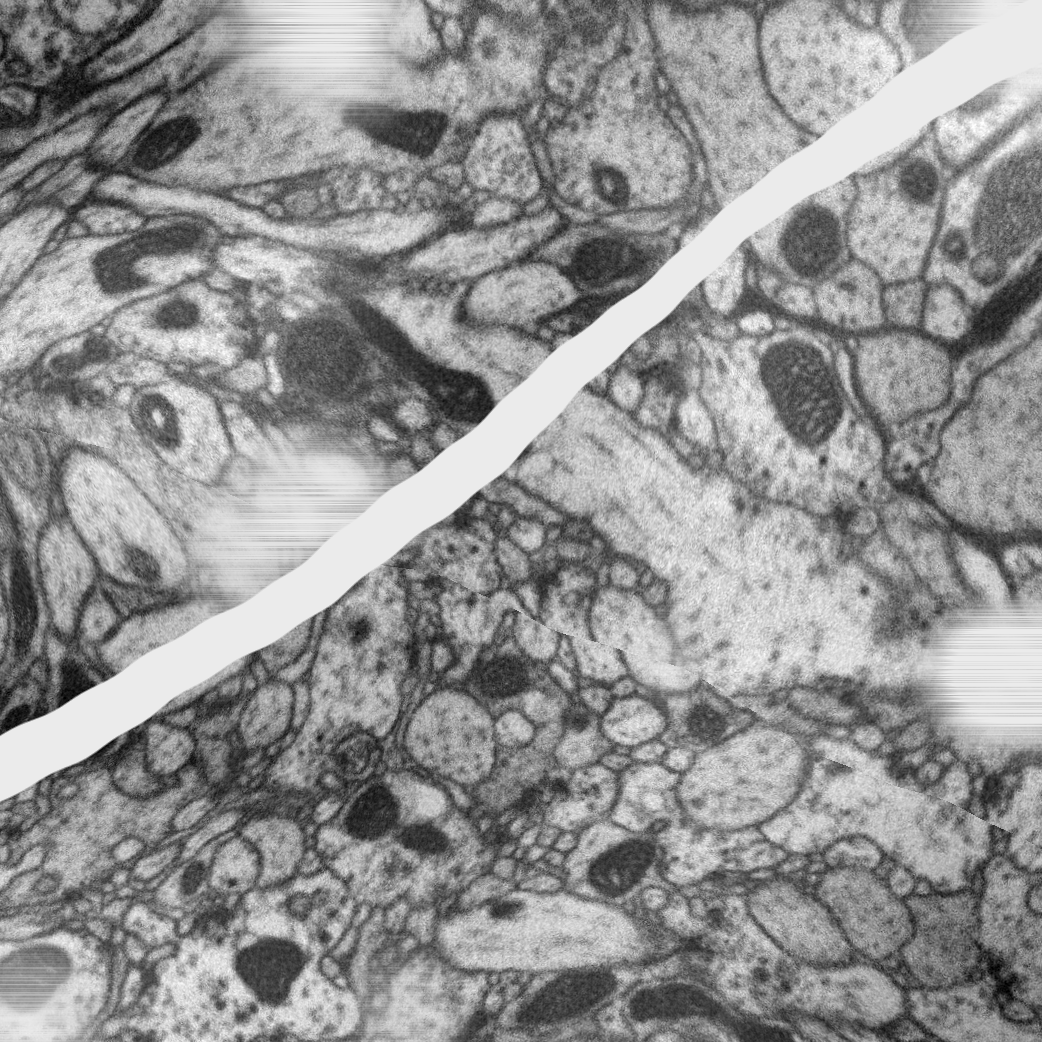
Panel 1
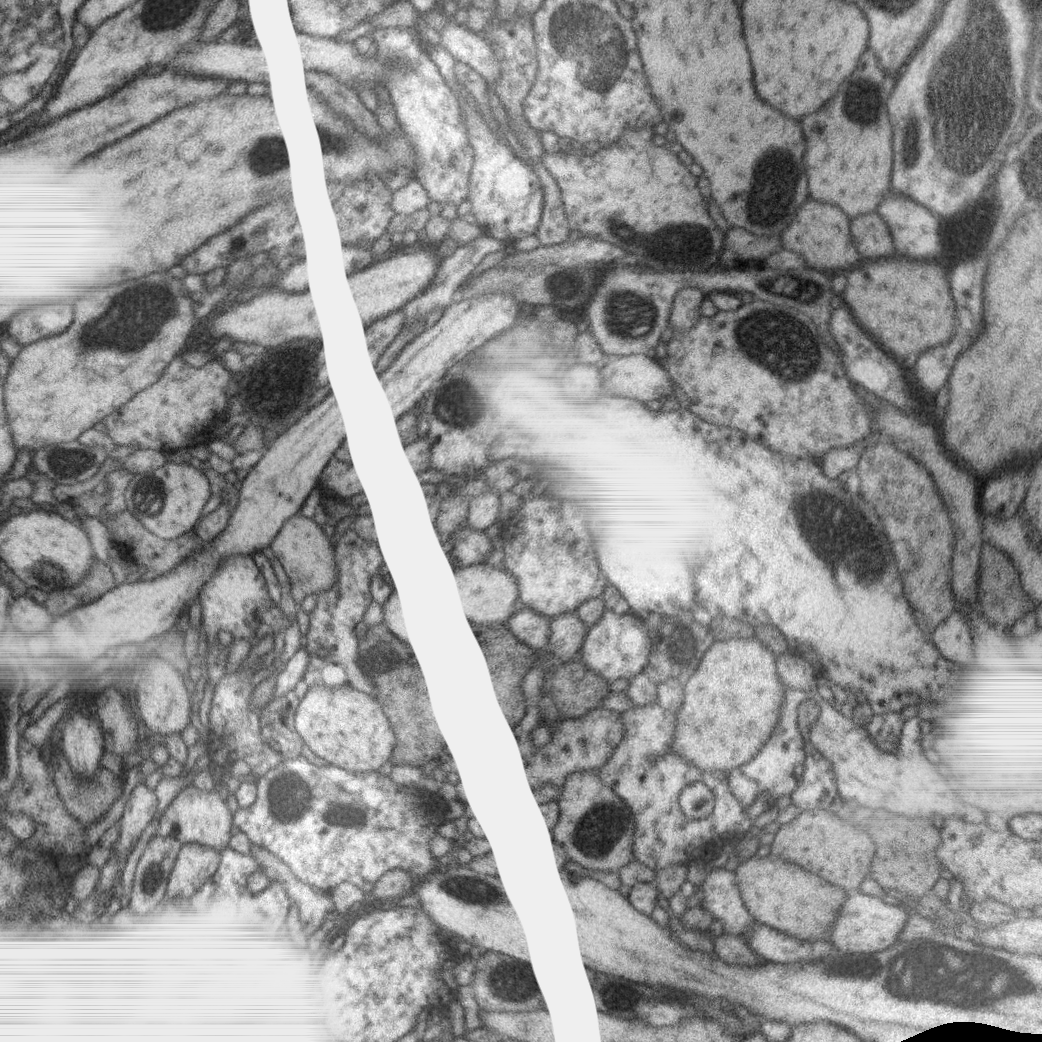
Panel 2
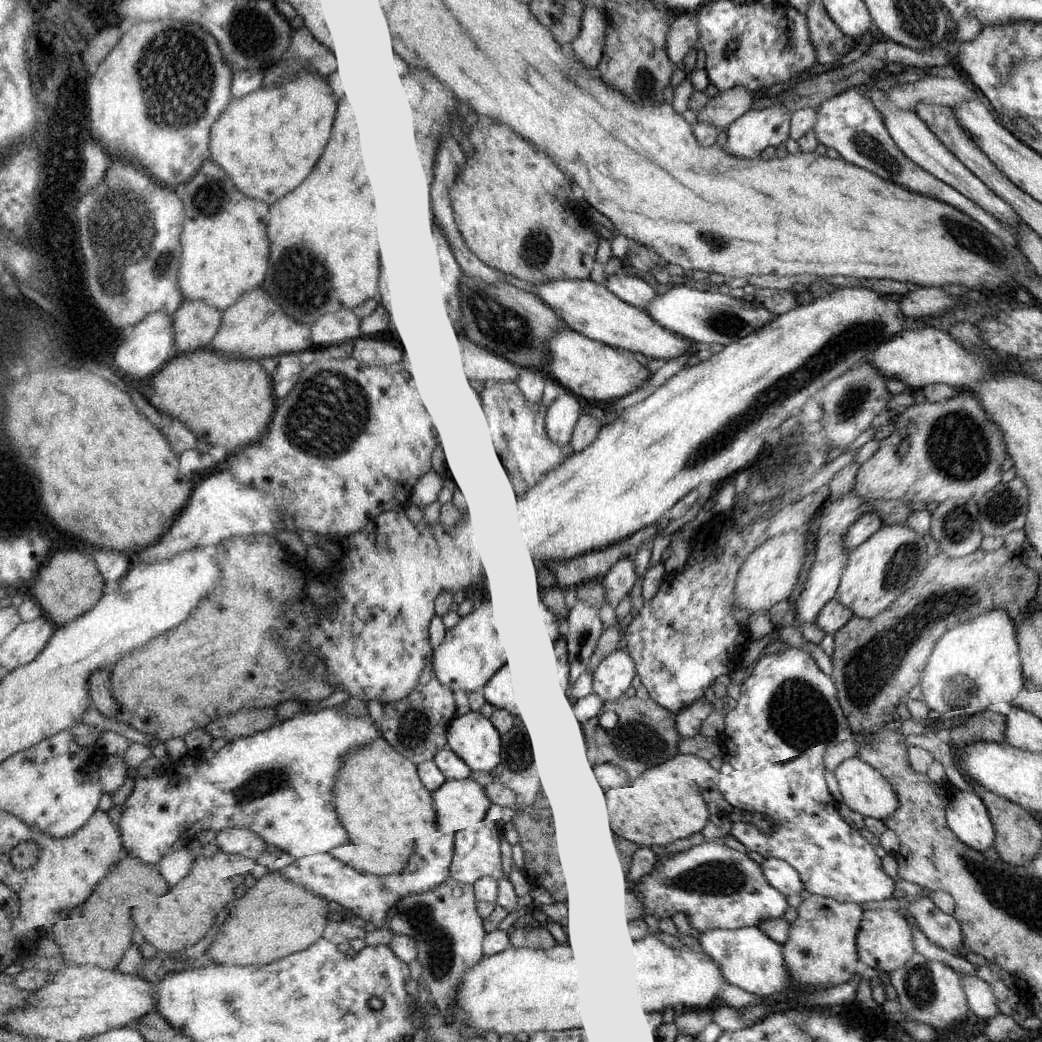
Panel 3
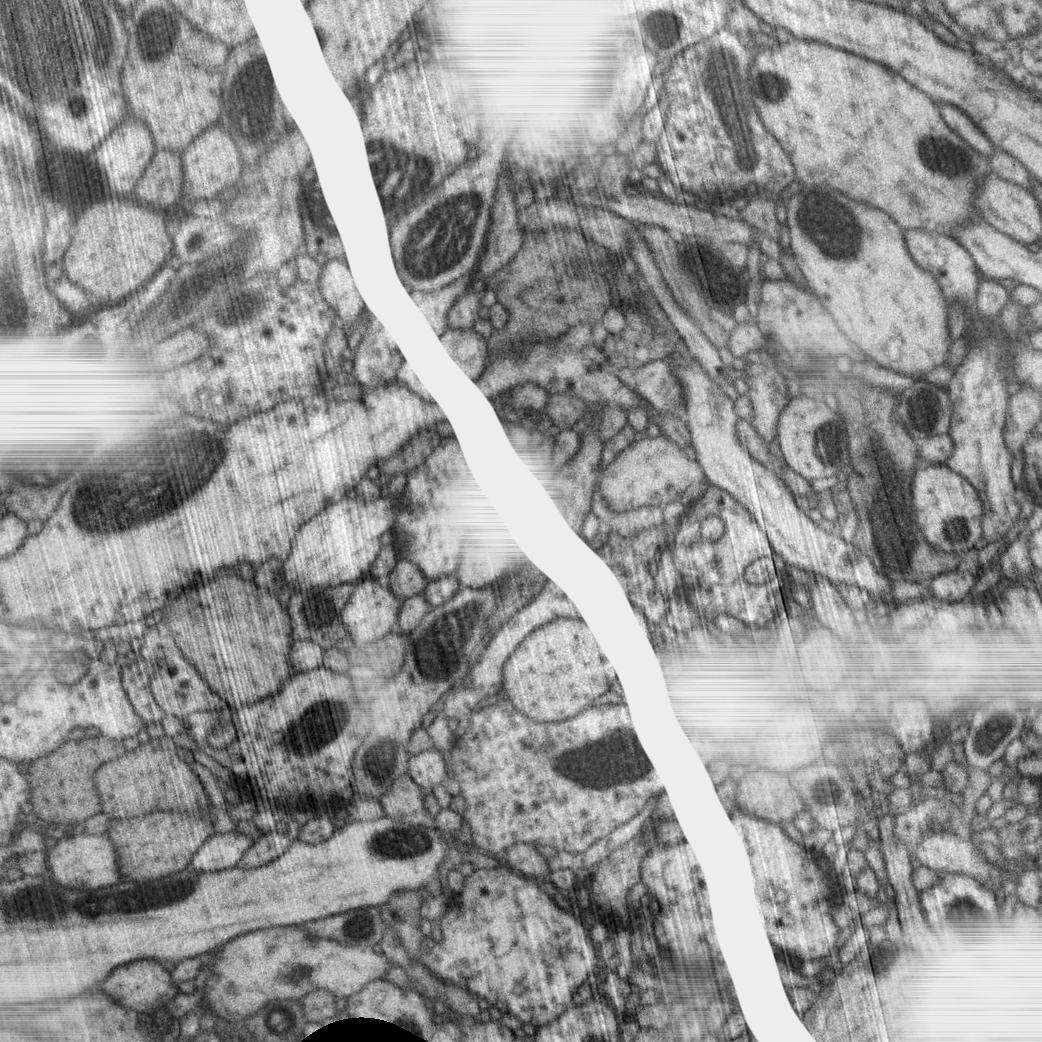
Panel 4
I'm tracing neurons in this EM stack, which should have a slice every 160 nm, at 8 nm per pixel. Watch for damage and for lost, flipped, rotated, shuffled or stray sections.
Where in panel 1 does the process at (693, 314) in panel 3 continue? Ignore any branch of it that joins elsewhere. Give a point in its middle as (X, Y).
(372, 234)

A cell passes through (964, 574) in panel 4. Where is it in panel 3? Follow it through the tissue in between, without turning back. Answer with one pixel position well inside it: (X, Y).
(1024, 731)

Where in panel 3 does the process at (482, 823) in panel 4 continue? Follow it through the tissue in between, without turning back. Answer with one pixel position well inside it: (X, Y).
(715, 887)

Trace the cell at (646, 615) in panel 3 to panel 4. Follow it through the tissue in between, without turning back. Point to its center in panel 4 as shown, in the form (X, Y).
(620, 569)

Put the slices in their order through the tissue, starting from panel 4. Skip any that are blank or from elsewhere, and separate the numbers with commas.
4, 2, 1, 3

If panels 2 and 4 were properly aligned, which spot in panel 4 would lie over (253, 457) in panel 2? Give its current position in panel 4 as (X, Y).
(730, 375)

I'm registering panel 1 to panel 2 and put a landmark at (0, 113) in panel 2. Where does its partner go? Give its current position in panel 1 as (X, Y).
(103, 35)

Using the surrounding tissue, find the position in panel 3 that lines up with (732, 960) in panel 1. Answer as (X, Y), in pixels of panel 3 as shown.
(308, 1005)

